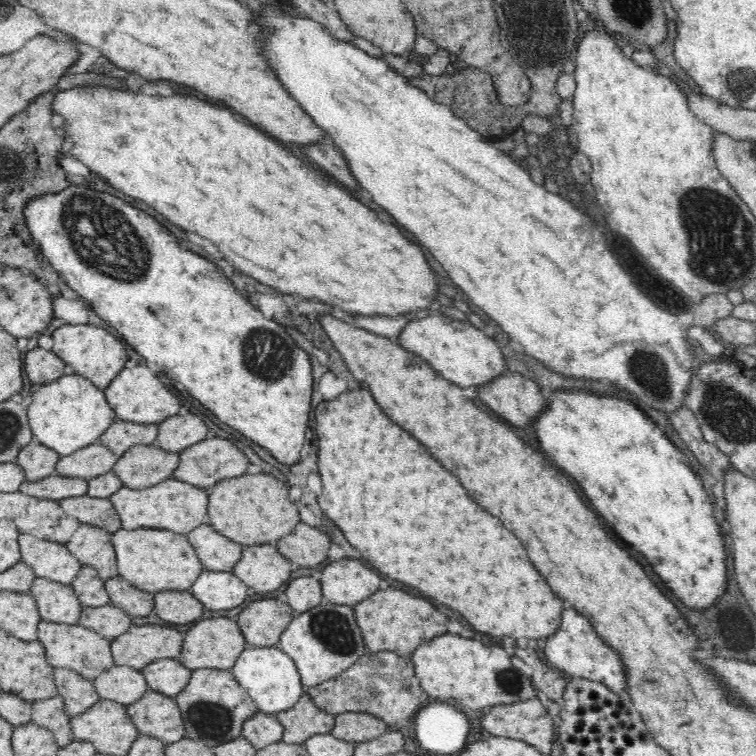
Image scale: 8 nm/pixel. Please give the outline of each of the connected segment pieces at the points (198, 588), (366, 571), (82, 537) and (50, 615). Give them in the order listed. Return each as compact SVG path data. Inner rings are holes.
M205 569L190 586L192 596L210 610L235 610L251 591L233 572Z
M352 557L330 562L317 576L323 600L351 607L376 592L382 582L374 570Z
M81 525L66 542L66 548L78 562L94 567L104 581L110 580L119 576L111 536L106 530Z
M36 577L30 586L30 594L42 621L78 624L78 616L84 606L74 594L71 585Z

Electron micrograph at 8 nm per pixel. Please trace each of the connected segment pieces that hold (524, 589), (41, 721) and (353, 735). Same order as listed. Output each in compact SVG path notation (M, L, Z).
M368 389L349 390L338 395L336 400L322 402L318 404L314 416L316 416L316 434L318 434L318 470L320 470L322 486L324 486L322 494L318 496L317 511L320 515L334 520L334 524L338 524L338 528L344 532L348 542L376 570L380 570L382 574L388 574L392 580L398 580L398 582L404 582L406 586L416 588L422 596L430 600L450 606L452 610L460 612L474 626L474 630L490 634L490 636L510 636L516 640L518 638L536 638L536 640L540 638L540 643L542 643L543 640L549 638L550 634L553 635L558 630L564 602L550 590L546 580L540 578L540 572L534 568L534 564L526 560L526 550L522 548L518 538L510 530L506 530L498 518L482 510L476 502L472 502L472 498L462 488L462 484L458 484L458 480L454 480L454 476L450 476L450 472L446 472L442 464L438 464L438 460L430 460L430 456L426 456L426 448L422 448L422 444L418 444L408 432L402 432L402 428L398 428L394 422L386 420L386 416L382 416L382 408L375 403Z
M59 694L52 698L33 701L31 713L31 720L38 726L50 730L59 747L64 748L76 739L70 728L70 717L63 710L63 700Z
M343 712L334 715L331 734L349 743L360 743L380 737L390 727L377 716L358 712Z

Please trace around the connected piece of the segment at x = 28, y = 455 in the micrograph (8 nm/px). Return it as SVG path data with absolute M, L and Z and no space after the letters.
M33 441L15 455L17 463L24 469L26 481L34 482L57 474L55 465L59 462L59 455L41 443Z

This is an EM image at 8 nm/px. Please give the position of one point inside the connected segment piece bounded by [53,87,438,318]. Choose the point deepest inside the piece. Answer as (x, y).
(192, 161)

